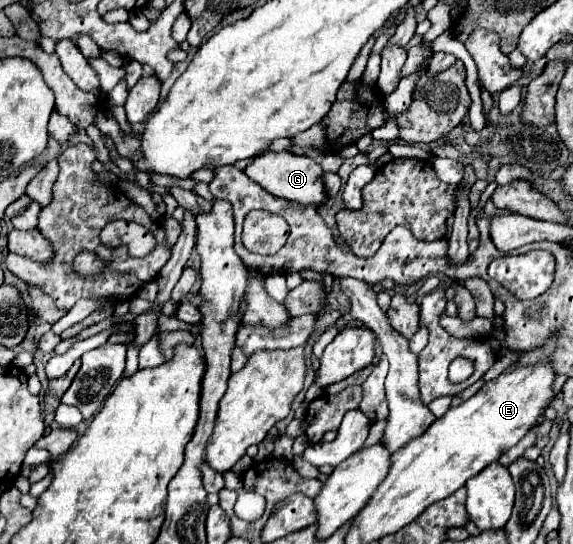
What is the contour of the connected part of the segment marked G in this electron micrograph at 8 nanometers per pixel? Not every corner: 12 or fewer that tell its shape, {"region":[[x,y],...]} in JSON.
{"region":[[268,152],[244,172],[304,206],[328,200],[312,158]]}

